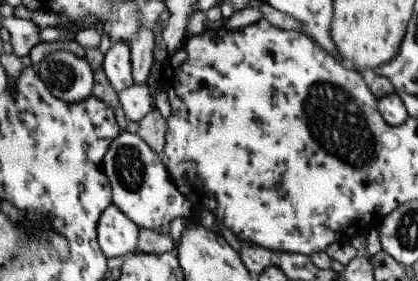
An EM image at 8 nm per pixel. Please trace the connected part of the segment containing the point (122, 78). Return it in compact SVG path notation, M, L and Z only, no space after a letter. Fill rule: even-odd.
M112 42L105 54L103 70L115 92L123 92L134 82L132 76L130 45L125 42Z

